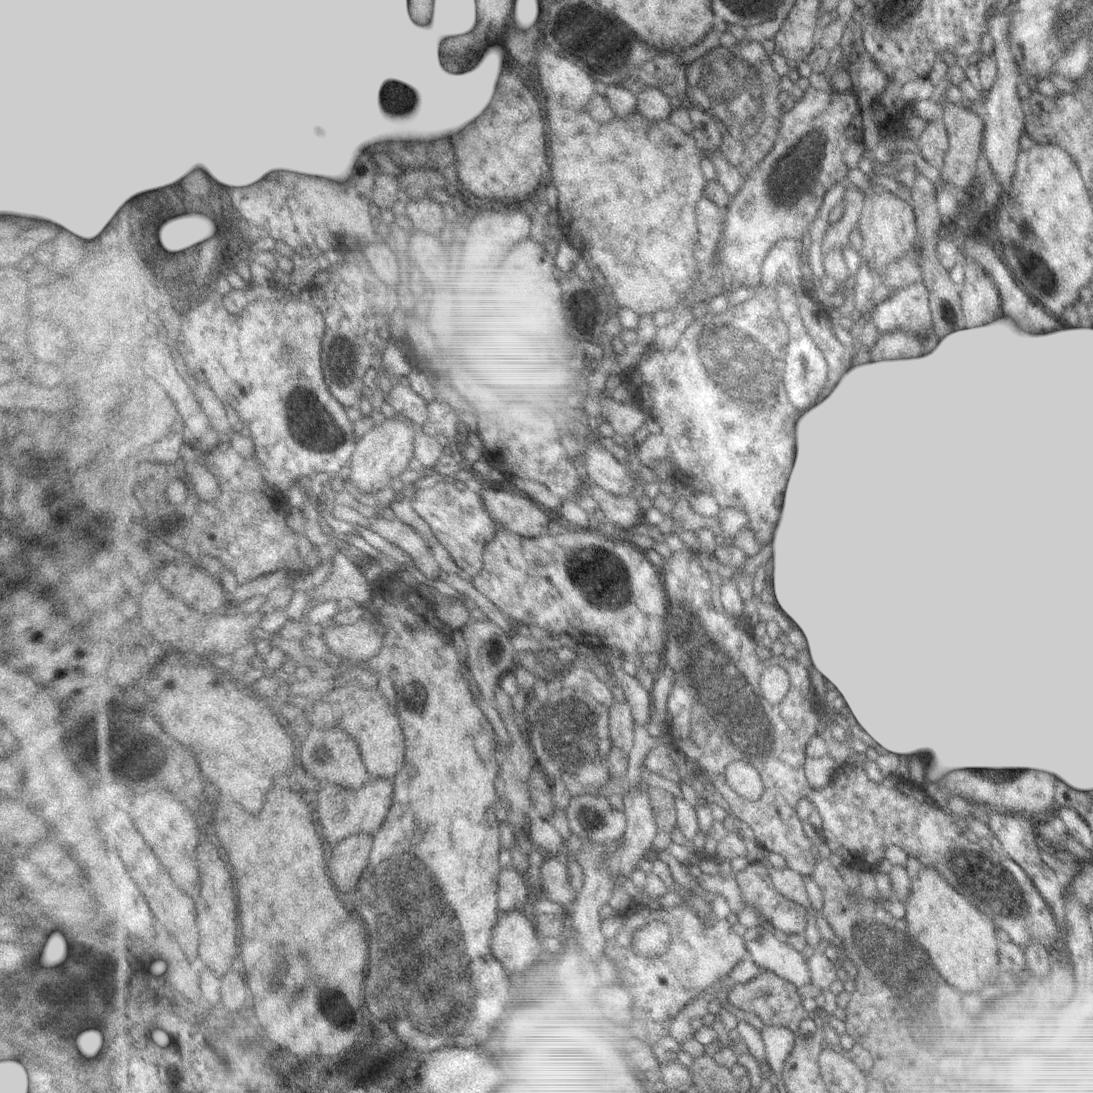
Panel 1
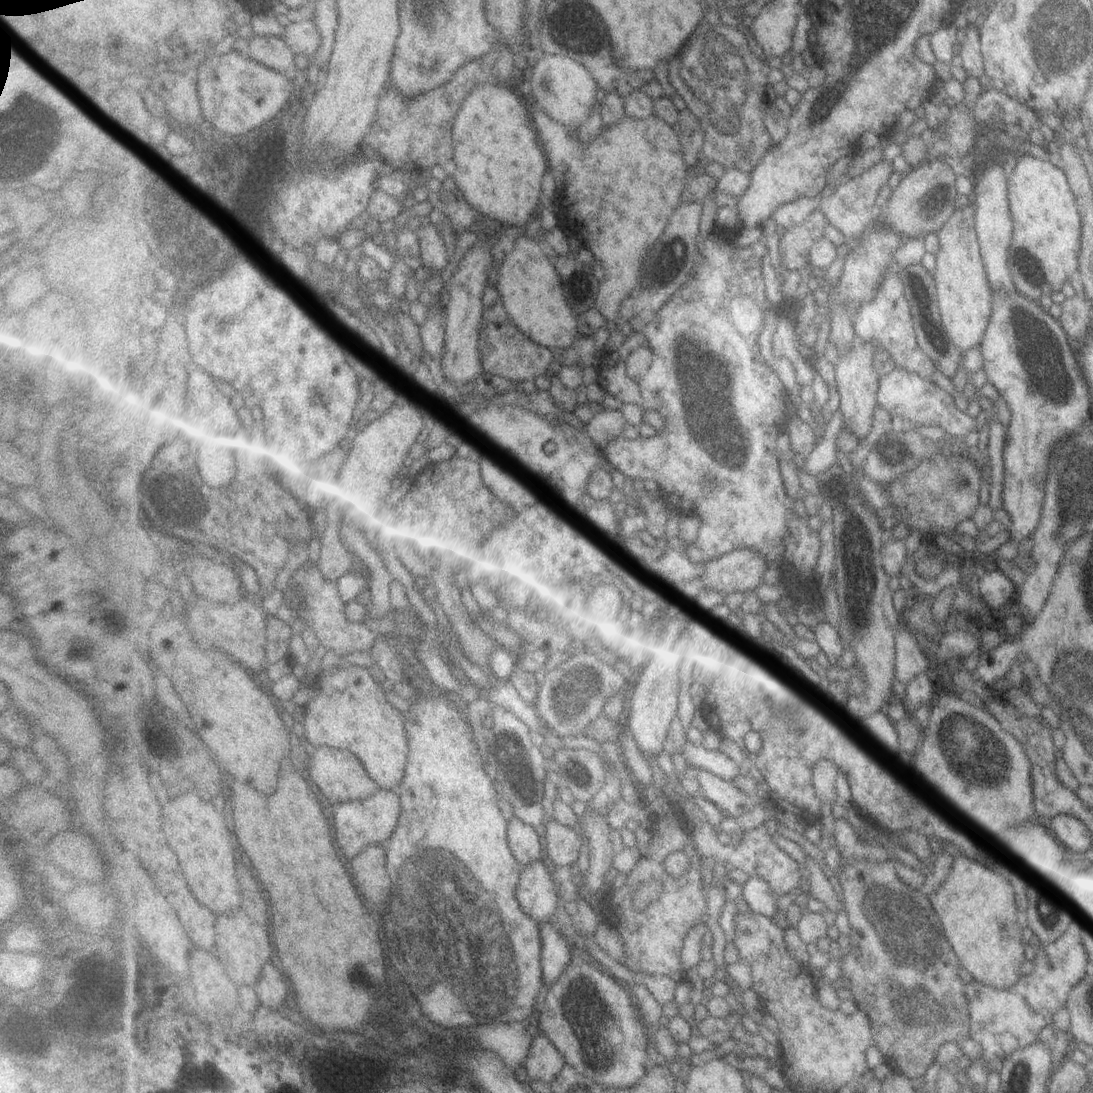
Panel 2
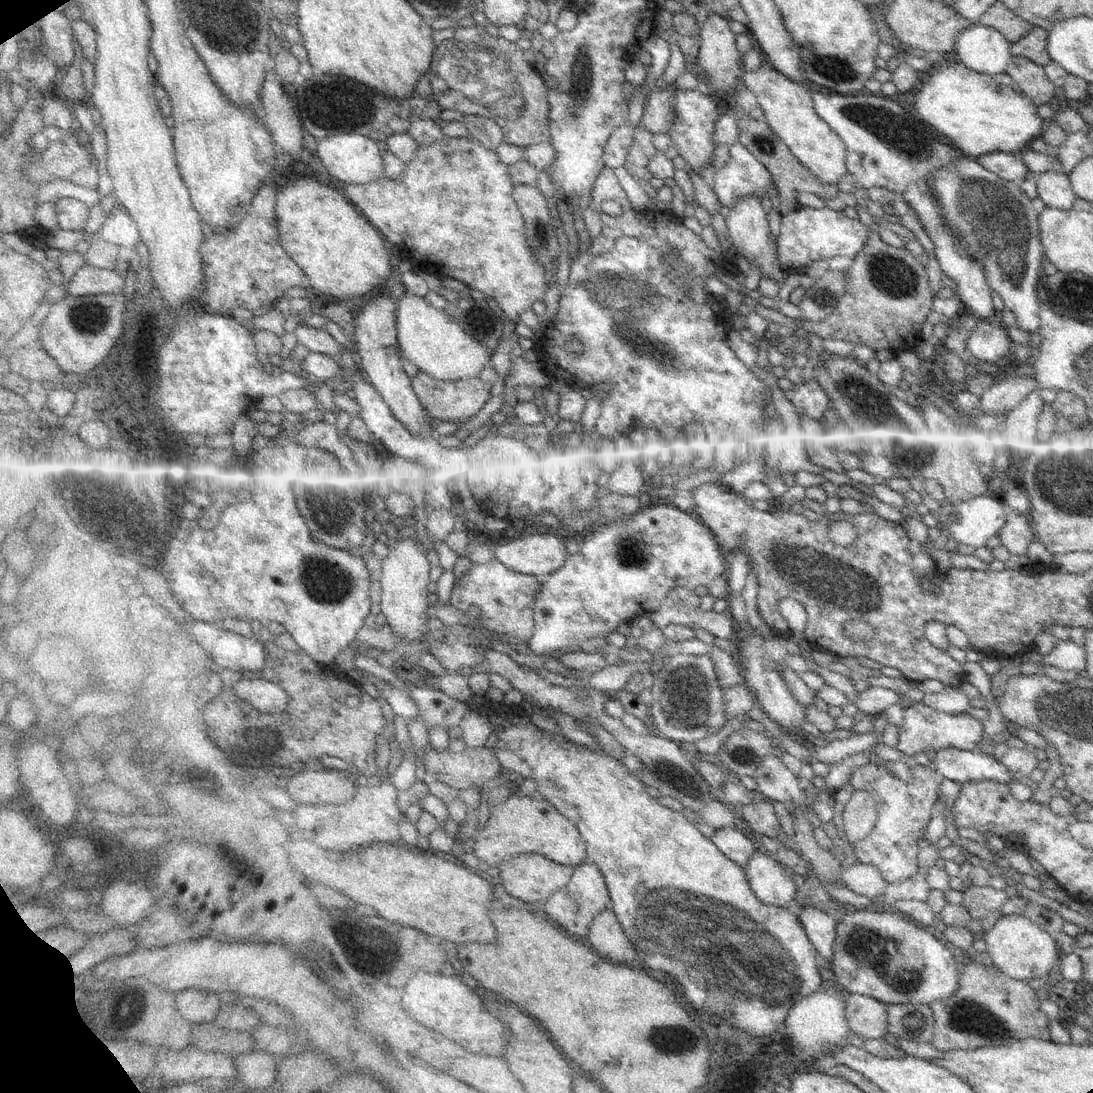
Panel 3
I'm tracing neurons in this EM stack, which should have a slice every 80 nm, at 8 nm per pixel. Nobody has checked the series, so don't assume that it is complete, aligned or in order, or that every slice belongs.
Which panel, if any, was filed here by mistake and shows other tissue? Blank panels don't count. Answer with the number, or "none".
none

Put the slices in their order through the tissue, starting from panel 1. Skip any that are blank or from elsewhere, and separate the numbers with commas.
1, 3, 2

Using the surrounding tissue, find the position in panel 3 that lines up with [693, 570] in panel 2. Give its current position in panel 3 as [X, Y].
[742, 484]

